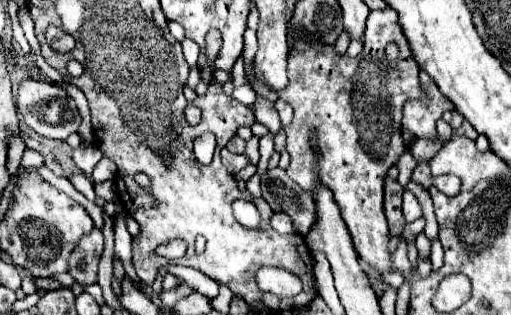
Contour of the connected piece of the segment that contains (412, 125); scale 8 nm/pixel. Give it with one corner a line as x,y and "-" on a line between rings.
420,71
420,85
424,87
430,101
428,101
428,105
416,103
414,109
404,109
402,111
402,129
410,131
416,139
424,139
424,137
436,139
438,137
436,121
442,117
444,111
452,111
454,105
440,93
436,83
424,71

